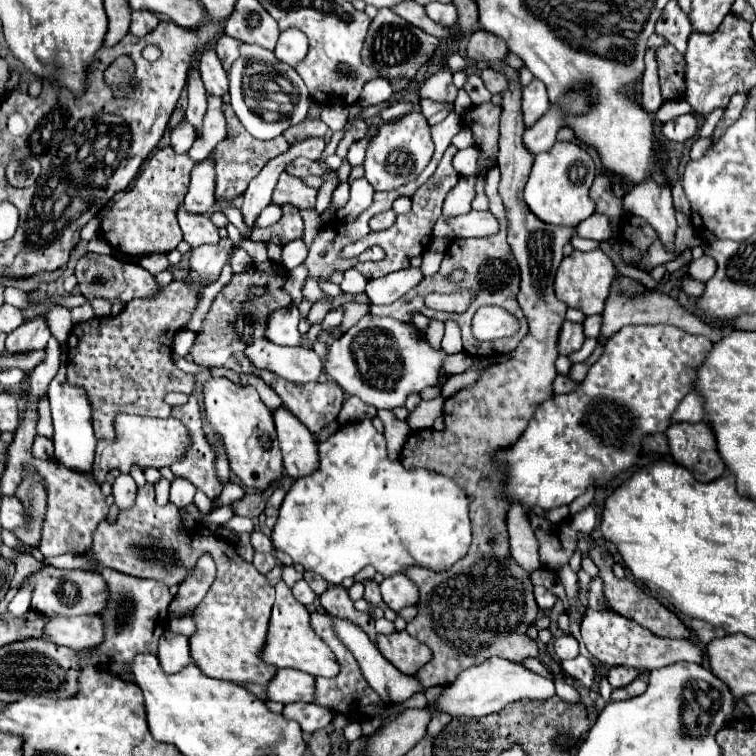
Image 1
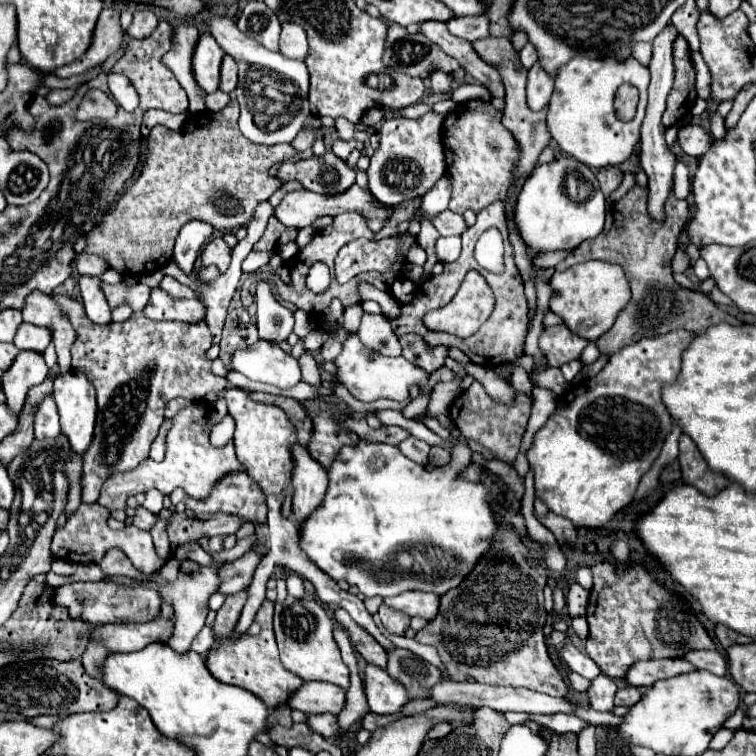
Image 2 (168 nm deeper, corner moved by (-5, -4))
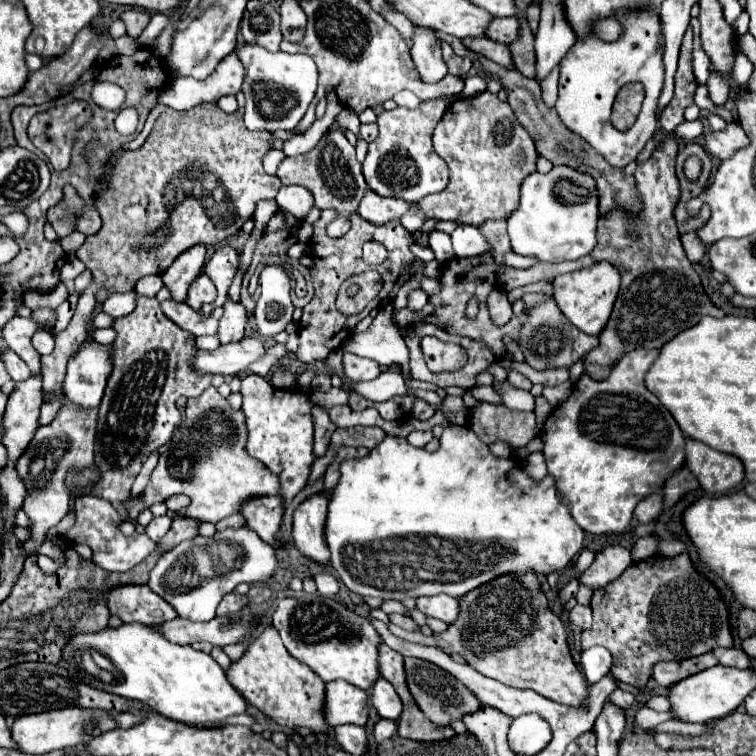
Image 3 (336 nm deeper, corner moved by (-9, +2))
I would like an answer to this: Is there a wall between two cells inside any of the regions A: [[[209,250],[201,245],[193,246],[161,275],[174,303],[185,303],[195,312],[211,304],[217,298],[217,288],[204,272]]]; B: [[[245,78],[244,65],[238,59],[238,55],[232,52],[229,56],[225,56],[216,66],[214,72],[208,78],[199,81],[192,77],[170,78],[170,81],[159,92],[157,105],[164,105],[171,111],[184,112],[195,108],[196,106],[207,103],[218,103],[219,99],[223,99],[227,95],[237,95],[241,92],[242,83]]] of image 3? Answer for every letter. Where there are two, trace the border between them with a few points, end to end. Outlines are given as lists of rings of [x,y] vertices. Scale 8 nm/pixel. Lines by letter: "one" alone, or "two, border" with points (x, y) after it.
A: two, border (203, 272), (189, 284), (185, 303)
B: one

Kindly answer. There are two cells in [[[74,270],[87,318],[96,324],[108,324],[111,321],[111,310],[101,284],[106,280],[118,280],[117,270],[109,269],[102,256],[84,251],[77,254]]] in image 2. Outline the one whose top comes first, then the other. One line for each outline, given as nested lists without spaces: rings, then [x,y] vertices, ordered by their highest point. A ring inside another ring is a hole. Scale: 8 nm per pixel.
[[[83,251],[77,254],[74,261],[76,276],[101,276],[108,269],[106,260],[102,256],[98,256],[98,254],[90,254]]]
[[[108,269],[104,274],[96,277],[77,277],[87,318],[96,324],[108,324],[111,321],[111,310],[101,290],[101,284],[106,280],[118,280],[117,270]]]

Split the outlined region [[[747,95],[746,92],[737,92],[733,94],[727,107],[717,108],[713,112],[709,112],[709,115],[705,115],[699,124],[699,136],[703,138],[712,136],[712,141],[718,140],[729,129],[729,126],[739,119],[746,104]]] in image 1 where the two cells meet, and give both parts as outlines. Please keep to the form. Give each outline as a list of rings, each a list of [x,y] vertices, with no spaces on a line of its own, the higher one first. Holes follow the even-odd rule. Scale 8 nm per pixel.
[[[737,92],[736,94],[733,94],[728,106],[724,107],[722,118],[719,119],[719,123],[717,123],[717,126],[713,131],[712,141],[718,140],[718,138],[729,129],[729,126],[732,126],[732,124],[739,119],[741,111],[743,111],[746,104],[747,95],[748,93],[746,92]]]
[[[717,108],[713,112],[709,112],[709,115],[705,115],[700,122],[700,129],[698,129],[698,134],[700,137],[712,136],[719,119],[722,118],[724,109]]]

